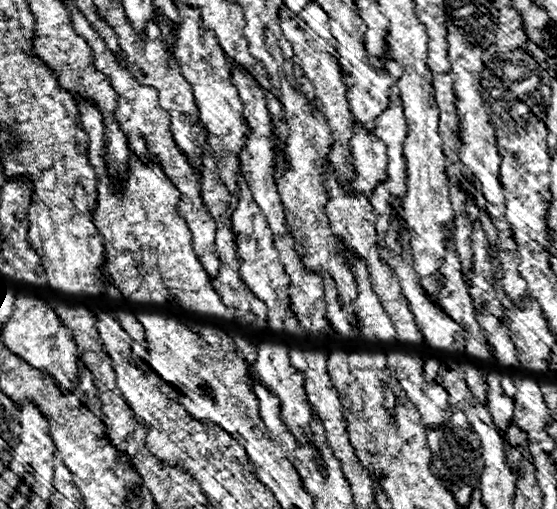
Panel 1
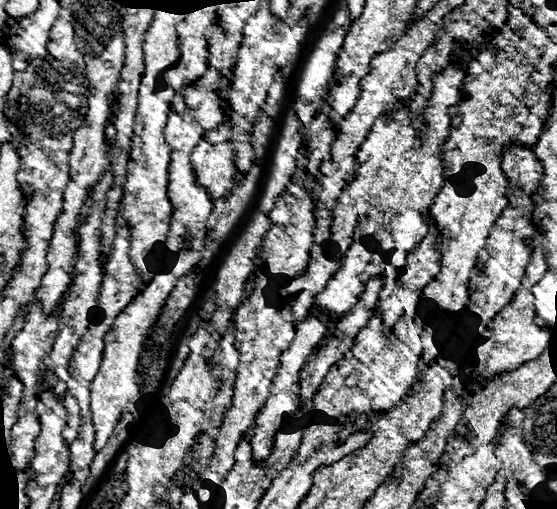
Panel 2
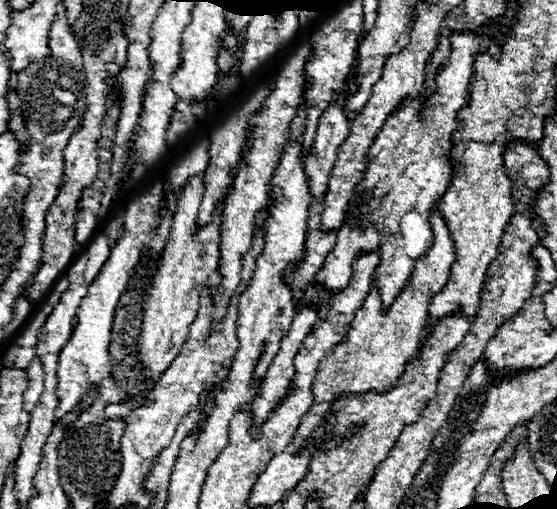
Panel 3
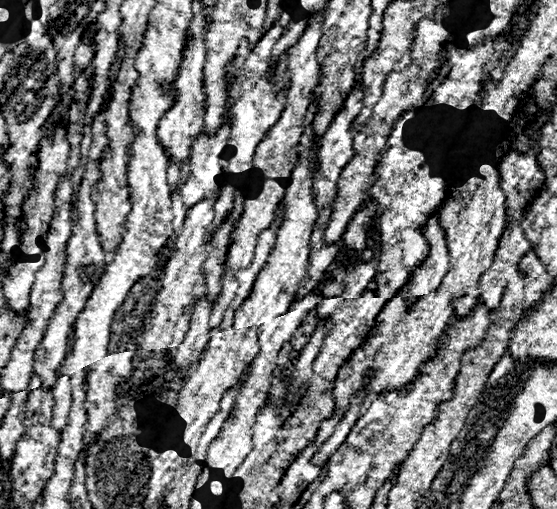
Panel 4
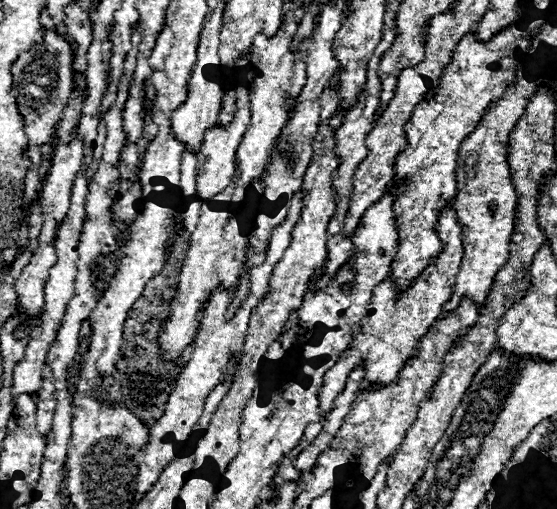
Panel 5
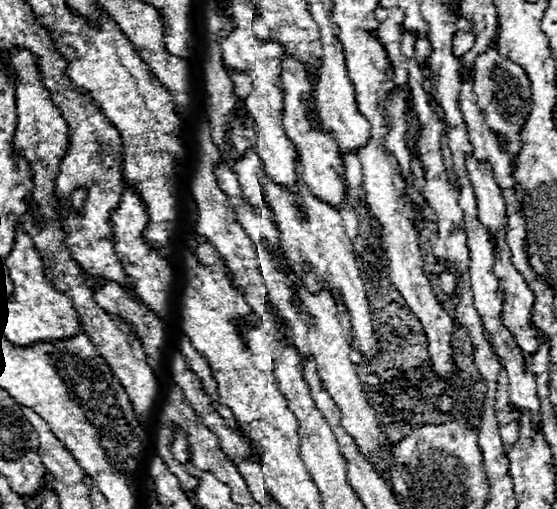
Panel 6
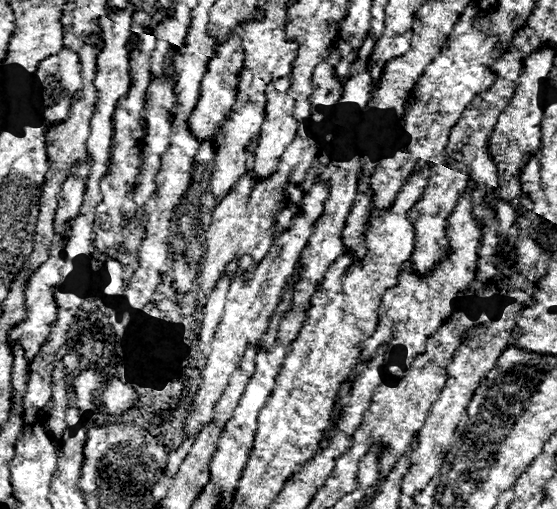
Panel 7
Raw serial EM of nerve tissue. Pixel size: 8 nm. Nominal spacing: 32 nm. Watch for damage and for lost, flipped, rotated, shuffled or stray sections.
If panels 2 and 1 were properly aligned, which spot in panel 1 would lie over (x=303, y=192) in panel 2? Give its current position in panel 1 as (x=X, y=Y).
(x=238, y=204)

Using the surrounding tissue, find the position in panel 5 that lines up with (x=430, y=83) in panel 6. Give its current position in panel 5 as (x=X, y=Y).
(x=113, y=72)

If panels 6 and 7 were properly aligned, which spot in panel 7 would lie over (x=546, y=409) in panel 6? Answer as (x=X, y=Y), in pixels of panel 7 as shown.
(x=17, y=403)

